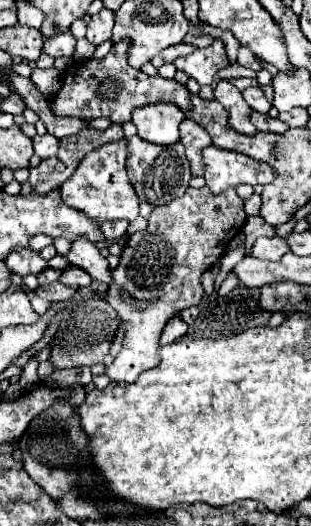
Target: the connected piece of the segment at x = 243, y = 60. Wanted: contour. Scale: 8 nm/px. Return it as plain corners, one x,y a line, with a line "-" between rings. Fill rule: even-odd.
239,47
237,63
243,65
243,67
249,67
249,69
253,69
253,71
259,71
259,69
261,69
261,65
255,61
255,55
253,55
247,47

